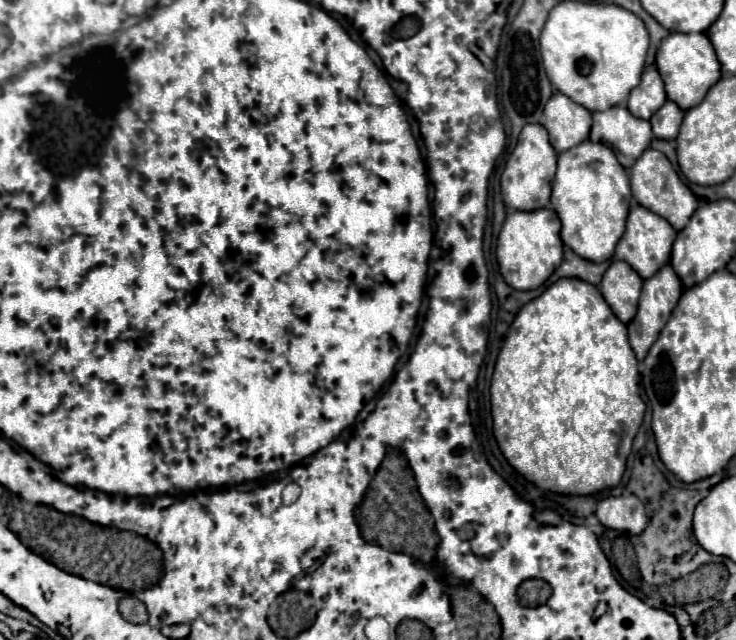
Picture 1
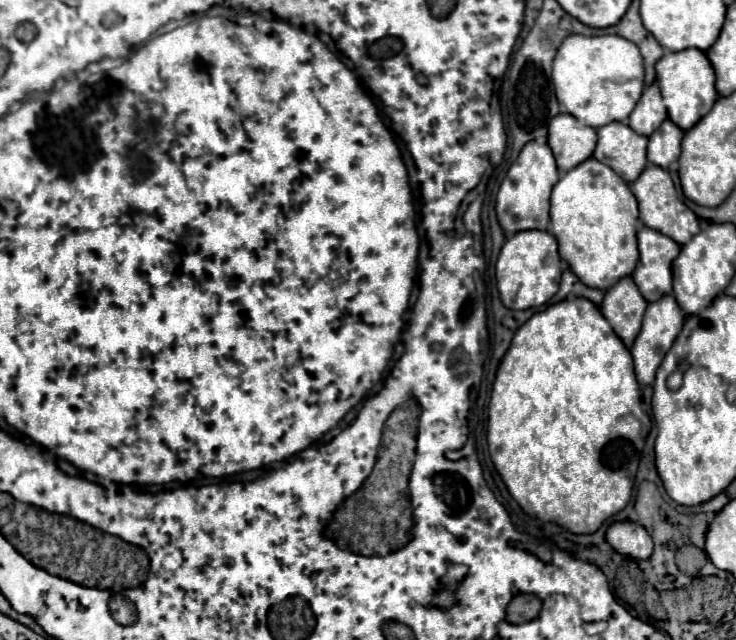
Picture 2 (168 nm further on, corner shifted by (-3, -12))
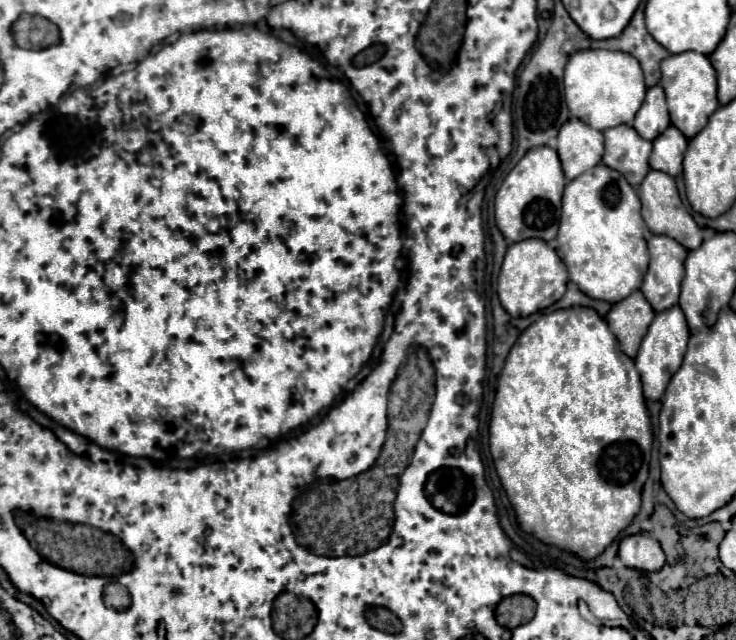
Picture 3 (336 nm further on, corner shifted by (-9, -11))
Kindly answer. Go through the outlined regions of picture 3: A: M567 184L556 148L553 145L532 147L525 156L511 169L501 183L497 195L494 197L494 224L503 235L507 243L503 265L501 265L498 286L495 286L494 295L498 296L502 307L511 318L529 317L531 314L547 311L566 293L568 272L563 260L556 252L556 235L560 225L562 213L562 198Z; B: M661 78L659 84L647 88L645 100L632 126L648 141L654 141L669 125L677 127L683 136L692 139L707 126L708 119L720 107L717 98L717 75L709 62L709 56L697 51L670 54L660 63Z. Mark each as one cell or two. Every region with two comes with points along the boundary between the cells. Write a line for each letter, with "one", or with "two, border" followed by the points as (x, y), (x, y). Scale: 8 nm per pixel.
A: two, border (552, 245), (540, 238), (524, 238), (512, 242), (508, 246)
B: two, border (659, 83), (665, 95), (666, 109), (671, 123)

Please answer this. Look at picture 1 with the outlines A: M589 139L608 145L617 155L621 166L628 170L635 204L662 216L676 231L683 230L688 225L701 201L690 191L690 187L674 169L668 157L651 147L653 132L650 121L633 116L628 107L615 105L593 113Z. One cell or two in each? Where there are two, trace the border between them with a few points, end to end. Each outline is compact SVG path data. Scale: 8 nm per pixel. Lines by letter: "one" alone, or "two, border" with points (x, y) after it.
A: two, border (650, 147), (637, 158), (627, 169)

